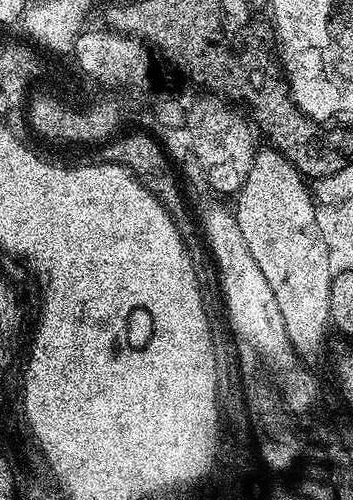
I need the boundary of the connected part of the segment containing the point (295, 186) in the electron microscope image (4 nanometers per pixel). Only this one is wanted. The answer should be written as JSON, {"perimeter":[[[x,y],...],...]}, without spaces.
{"perimeter":[[[265,145],[265,148],[262,146],[256,152],[253,168],[247,174],[246,183],[243,184],[235,201],[235,214],[240,232],[243,233],[260,272],[267,277],[267,283],[275,293],[276,304],[283,313],[291,345],[302,360],[319,358],[325,351],[325,342],[329,339],[329,331],[331,332],[329,294],[335,272],[329,264],[327,241],[323,241],[323,233],[319,230],[318,204],[311,194],[310,184],[305,176],[297,172],[295,165],[291,165],[291,161],[283,157],[281,151],[272,145]]]}

